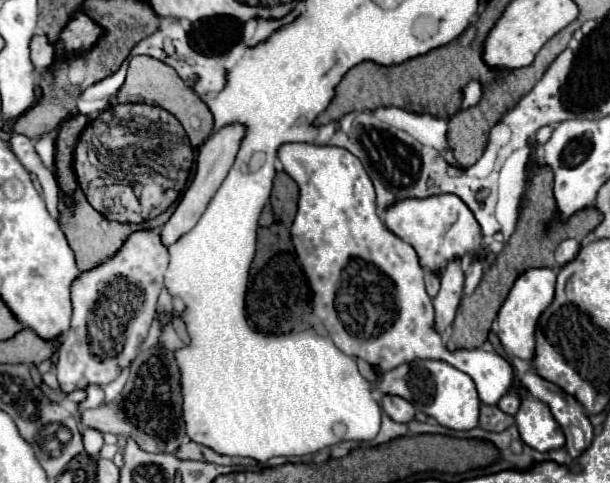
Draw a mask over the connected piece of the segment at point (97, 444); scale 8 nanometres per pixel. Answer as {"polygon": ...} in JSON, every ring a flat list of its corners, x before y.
{"polygon":[[84,428,84,430,82,430,82,436,84,436,84,448,86,448,86,452,88,452,92,458,96,458,98,452,100,452,100,448,102,448,102,444,104,444,102,432,100,432,100,430]]}

